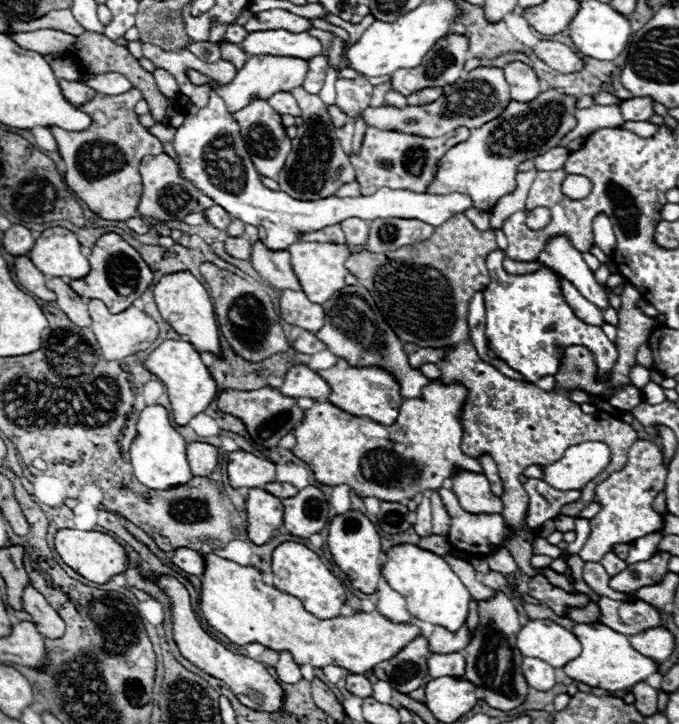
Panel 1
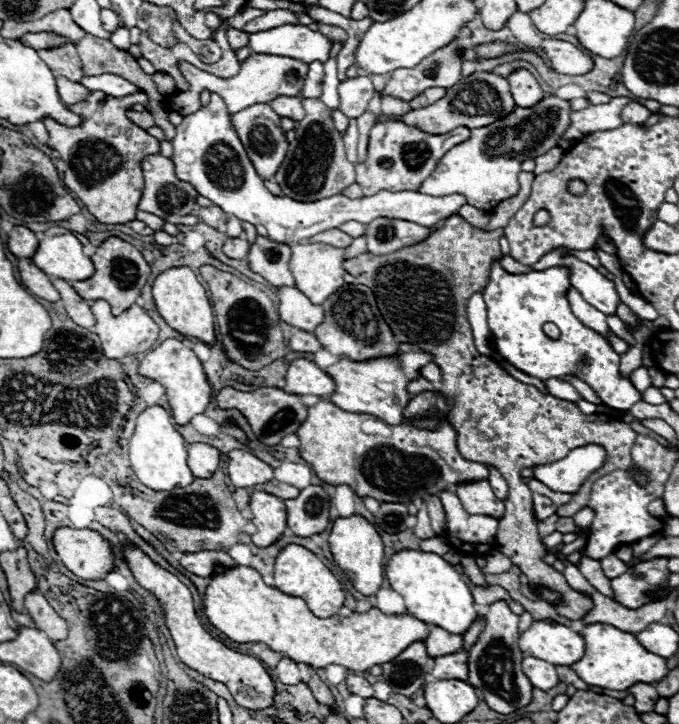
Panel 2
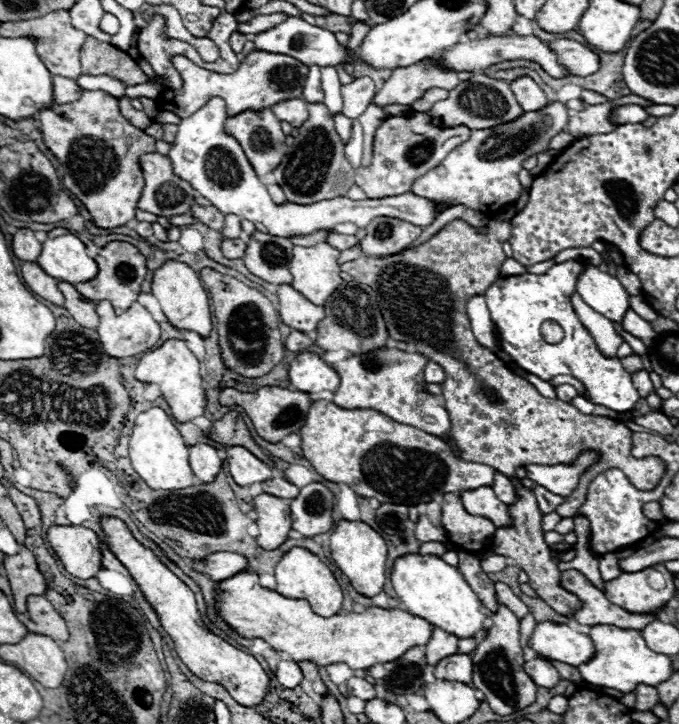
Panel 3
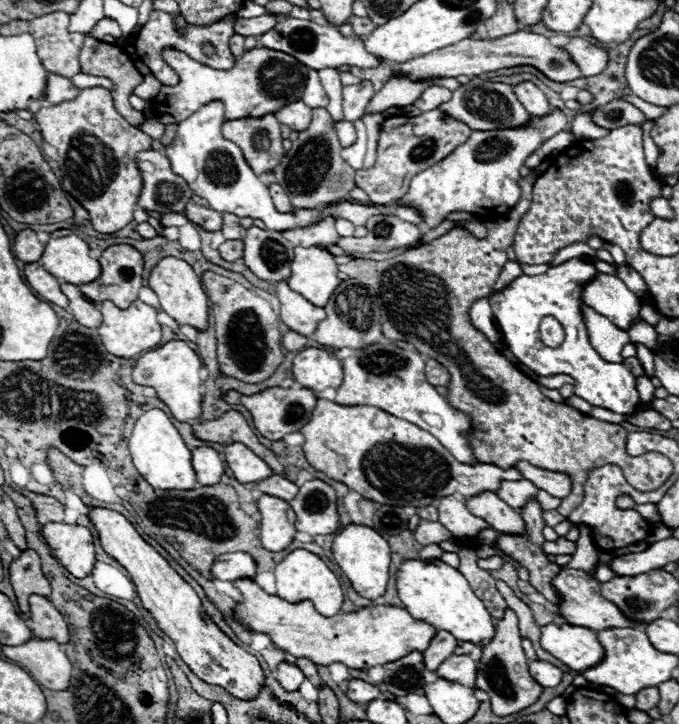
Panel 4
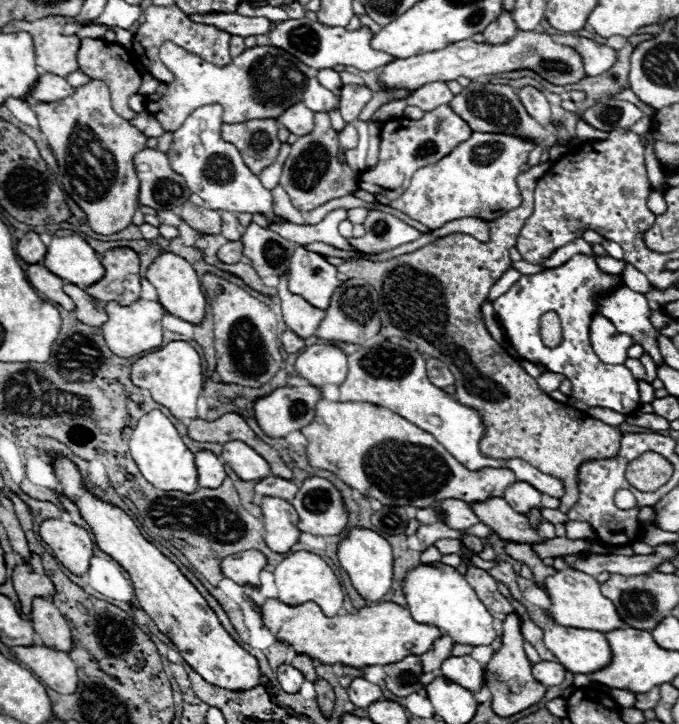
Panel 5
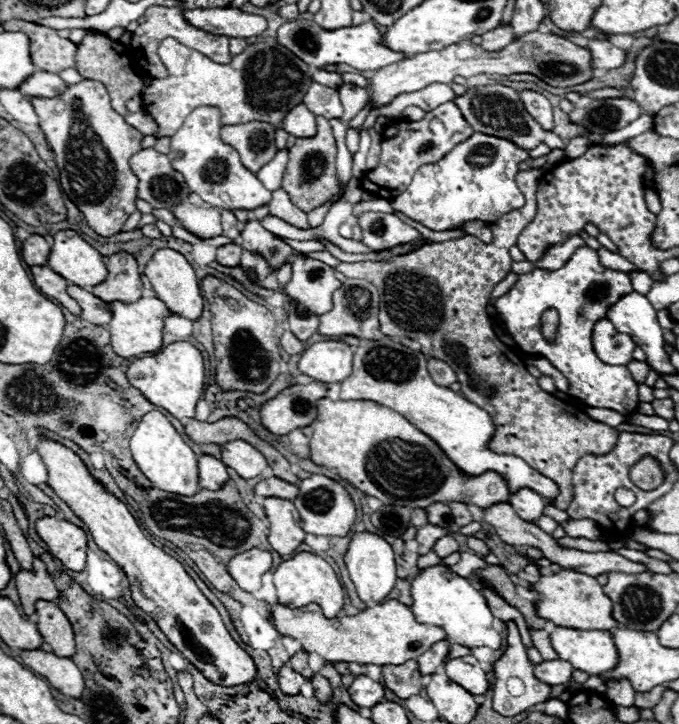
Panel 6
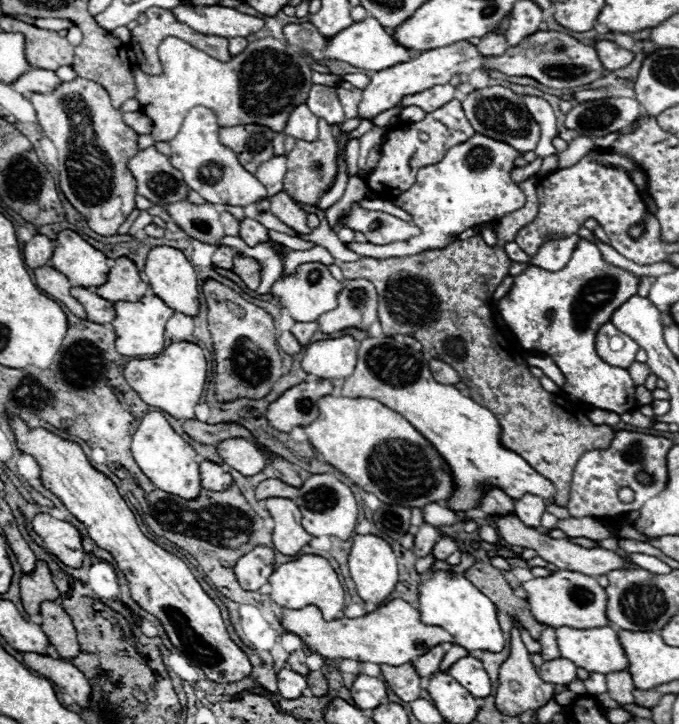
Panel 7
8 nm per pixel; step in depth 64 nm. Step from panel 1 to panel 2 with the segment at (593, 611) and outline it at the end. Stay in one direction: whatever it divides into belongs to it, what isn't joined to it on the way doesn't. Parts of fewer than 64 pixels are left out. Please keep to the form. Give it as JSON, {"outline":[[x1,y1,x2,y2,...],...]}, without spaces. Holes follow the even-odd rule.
{"outline":[[454,214,424,242,386,256,364,252,346,260,344,270,372,288,378,308,398,342,416,344,420,350,434,356,434,362,442,370,438,388,448,396,448,418,458,432,460,454,468,460,496,466,508,482,508,500,504,500,506,512,496,534,496,550,506,554,528,576,530,584,540,584,562,594,564,602,556,606,560,616,566,616,568,620,584,620,592,610,592,600,568,588,562,572,556,572,542,562,548,552,536,528,538,522,534,518,532,493,518,476,522,468,562,460,576,446,604,446,608,450,606,464,584,482,566,506,558,508,558,516,574,516,588,506,592,484,596,480,608,472,632,466,630,448,636,440,636,432,630,424,616,422,608,414,582,414,578,406,568,400,540,394,536,386,514,380,492,358,482,356,476,350,466,318,466,304,474,292,486,288,492,260,502,258,498,244,500,236,504,236,502,230,484,232,472,228,462,216]]}

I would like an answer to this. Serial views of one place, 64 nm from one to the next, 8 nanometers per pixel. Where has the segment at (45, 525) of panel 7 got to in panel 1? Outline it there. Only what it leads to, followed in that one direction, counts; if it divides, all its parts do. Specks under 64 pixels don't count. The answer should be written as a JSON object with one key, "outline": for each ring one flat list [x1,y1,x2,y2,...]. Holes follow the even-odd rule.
{"outline":[[64,528,56,534,56,552,72,570,76,570,80,576,96,584,106,584,114,576,124,574,128,570,126,550,112,536,102,534,102,532,82,532,82,530]]}

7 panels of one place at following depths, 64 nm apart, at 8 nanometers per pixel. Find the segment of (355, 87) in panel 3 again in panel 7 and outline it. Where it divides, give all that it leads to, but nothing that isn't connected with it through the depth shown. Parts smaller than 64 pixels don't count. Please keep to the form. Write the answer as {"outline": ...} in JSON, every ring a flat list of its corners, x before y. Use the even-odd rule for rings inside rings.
{"outline":[[342,80,336,86,336,94,338,94,338,100,342,102,344,116,346,118,356,118,358,116,358,104,362,100,362,90,360,88,354,88,352,84,348,84,348,82]]}

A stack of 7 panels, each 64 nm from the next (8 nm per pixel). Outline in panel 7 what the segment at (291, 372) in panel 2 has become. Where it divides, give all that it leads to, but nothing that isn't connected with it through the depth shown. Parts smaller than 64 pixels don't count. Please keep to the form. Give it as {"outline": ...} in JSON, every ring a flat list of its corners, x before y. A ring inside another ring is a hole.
{"outline":[[350,336,312,342,304,350,302,370,324,380,348,378,356,364,356,352,358,342,354,342]]}

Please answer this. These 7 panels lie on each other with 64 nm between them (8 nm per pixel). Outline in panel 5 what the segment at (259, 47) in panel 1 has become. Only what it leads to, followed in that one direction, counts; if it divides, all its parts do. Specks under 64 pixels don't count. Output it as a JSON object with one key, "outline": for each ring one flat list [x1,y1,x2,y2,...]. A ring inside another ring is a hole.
{"outline":[[300,18,300,20,284,20,278,22,274,26,274,30,268,32,268,44,282,48,286,52,290,52,292,56,296,56,300,62,304,62,310,68,322,70,322,68,334,68,334,66,354,66,358,70,376,70,386,66,388,62,392,62,394,58,384,54,384,52,376,52,370,48,370,38,372,32,368,28,360,28,360,30,346,30,346,28,332,28,332,26,324,26,320,22,314,22,310,18]]}

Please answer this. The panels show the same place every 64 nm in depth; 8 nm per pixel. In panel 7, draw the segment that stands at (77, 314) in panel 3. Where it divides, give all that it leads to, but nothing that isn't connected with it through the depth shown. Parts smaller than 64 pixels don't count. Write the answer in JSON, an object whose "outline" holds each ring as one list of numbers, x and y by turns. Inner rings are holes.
{"outline":[[72,286,72,296,84,306,88,320,92,320,96,324,108,324,108,322,114,320,114,316,116,316,114,304,104,300,104,298,100,298,100,296,96,296,88,288]]}

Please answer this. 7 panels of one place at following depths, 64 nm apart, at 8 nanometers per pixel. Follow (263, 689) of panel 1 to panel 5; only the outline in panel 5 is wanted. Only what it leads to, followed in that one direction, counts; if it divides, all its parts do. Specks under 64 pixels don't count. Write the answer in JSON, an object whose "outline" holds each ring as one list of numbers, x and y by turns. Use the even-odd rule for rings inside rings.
{"outline":[[58,458,54,462,54,474,62,484,62,490,76,498,78,510,82,518,90,524,96,546,112,556,128,574,138,598,140,608,156,622,158,630,164,632,178,648,184,662,196,670,208,684,228,688,232,692,244,692,256,688,260,684,260,668,258,660,248,654,230,634,222,628,216,614,208,608,206,600,200,592,186,580,186,576,172,564,156,546,152,546,136,528,134,520,124,514,120,508,100,502,92,492,82,486,80,472,68,458]]}

